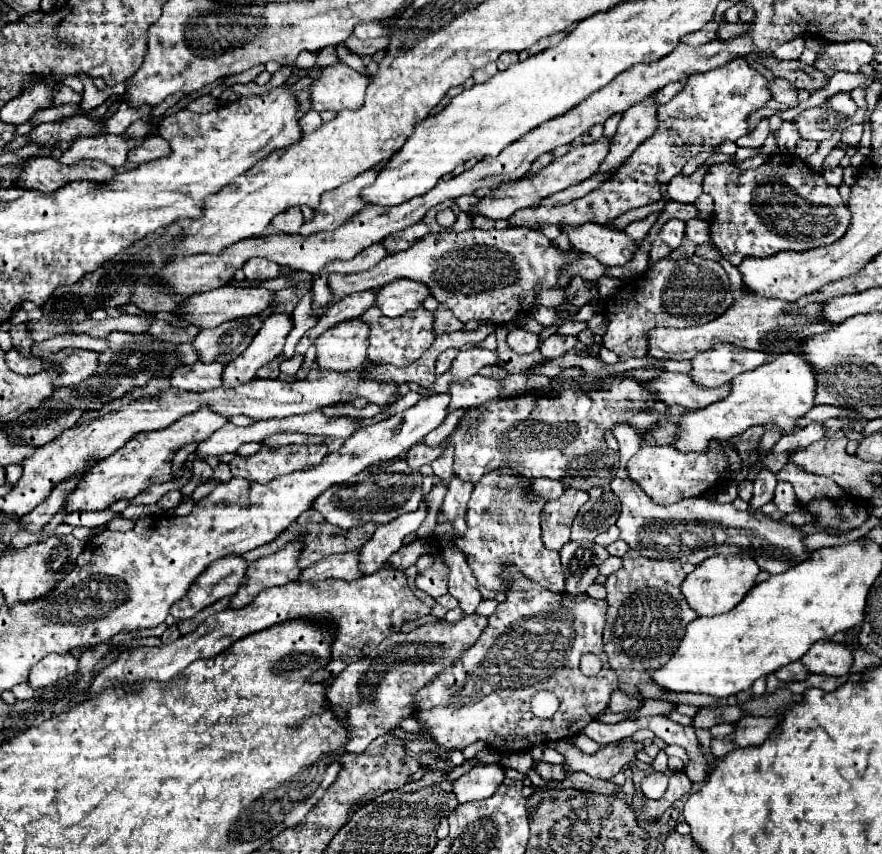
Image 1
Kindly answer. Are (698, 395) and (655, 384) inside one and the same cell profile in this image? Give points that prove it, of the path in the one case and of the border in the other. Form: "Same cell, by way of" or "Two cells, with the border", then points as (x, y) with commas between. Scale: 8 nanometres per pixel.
Same cell, by way of (691, 391)

